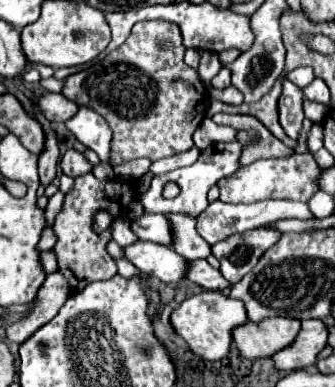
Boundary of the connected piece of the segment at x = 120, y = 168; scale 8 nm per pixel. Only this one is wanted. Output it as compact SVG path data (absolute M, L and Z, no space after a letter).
M143 21L131 29L131 35L119 49L111 51L105 59L95 61L93 65L65 79L63 95L73 99L77 105L95 109L109 123L113 131L109 163L114 167L115 177L121 176L122 179L129 181L138 180L148 172L151 161L171 157L175 153L181 153L193 147L191 137L207 113L209 97L207 97L205 85L199 79L199 73L189 65L185 65L183 53L185 53L185 47L181 43L181 33L177 25L169 21Z

